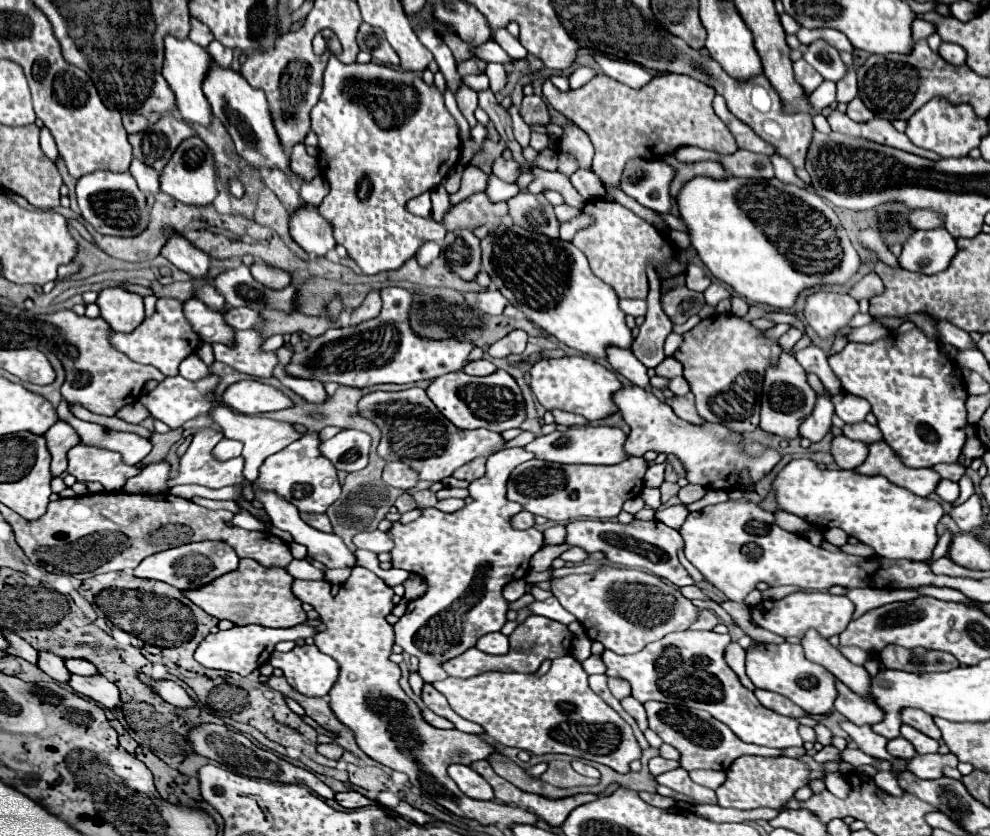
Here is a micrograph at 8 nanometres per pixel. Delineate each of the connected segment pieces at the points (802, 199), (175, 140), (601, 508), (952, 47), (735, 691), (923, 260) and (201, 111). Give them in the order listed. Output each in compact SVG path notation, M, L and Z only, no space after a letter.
M698 176L682 188L682 194L678 194L678 208L700 260L720 282L732 286L736 294L748 302L788 310L796 304L800 292L824 284L846 284L862 264L836 212L818 194L782 184L778 178L762 180L730 176L726 180L712 180Z
M168 114L156 124L150 124L144 132L128 136L128 140L134 148L134 158L152 166L156 172L162 172L178 144L192 134L194 130L188 126L188 122Z
M630 456L624 462L618 462L616 466L566 466L566 464L554 464L554 462L544 462L544 460L534 458L512 470L508 478L508 500L518 502L524 510L536 516L544 516L556 522L568 522L580 516L616 518L622 510L622 504L630 498L636 498L642 492L646 470L648 470L648 462L642 456Z
M942 42L940 48L938 48L938 54L950 64L956 64L956 66L964 66L966 64L966 54L964 54L962 46L958 46L958 44Z
M684 630L666 634L662 640L648 644L644 650L632 656L618 656L612 650L604 650L602 660L606 664L606 676L628 680L634 698L638 698L642 704L648 700L658 700L706 710L734 730L744 742L770 748L802 746L804 740L798 734L800 722L764 708L754 692L742 686L736 672L726 664L724 652L728 644L730 634Z
M918 230L902 248L900 266L910 272L938 274L956 254L954 238L944 230Z
M172 36L166 38L166 54L164 54L162 74L176 94L176 106L178 106L180 114L184 116L184 120L188 120L192 124L200 124L200 126L212 124L212 108L208 106L208 100L204 98L204 92L202 92L204 78L208 74L208 68L212 68L212 64L214 64L212 56L202 46L196 46L192 40L188 40L188 38L176 40Z

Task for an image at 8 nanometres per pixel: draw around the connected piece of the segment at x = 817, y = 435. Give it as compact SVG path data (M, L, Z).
M824 388L822 394L818 394L816 406L812 414L800 424L800 434L808 438L810 442L818 442L824 438L828 428L832 426L832 416L834 416L834 404L832 404L832 394Z

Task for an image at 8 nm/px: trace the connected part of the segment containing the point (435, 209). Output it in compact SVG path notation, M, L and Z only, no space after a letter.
M441 184L431 190L430 195L432 201L432 218L436 222L441 222L442 216L444 216L450 207L450 195Z

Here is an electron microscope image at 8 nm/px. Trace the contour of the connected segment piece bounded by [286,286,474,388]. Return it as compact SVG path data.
M390 286L382 288L380 296L384 306L376 318L356 326L330 328L322 336L316 336L308 348L294 352L286 372L294 378L312 378L322 384L336 382L352 388L366 388L384 382L414 384L464 368L468 354L474 348L472 342L458 338L422 338L410 326L412 294L406 288Z

